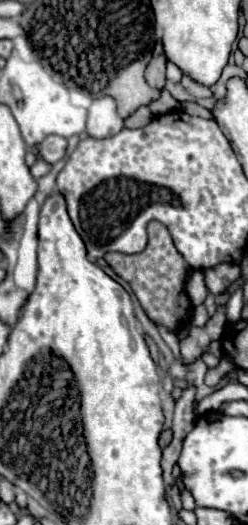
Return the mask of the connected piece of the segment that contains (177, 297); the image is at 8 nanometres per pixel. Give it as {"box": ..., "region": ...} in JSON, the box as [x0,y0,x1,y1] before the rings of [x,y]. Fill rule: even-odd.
{"box":[104,222,192,332],"region":[[[160,222],[148,224],[148,246],[140,254],[108,252],[104,256],[104,260],[122,280],[126,280],[130,284],[138,302],[142,304],[148,318],[156,326],[166,326],[170,332],[178,332],[180,324],[190,320],[192,304],[184,290],[188,266],[186,266],[182,254],[176,250],[176,246],[170,238],[170,232],[164,224],[160,224]]]}

